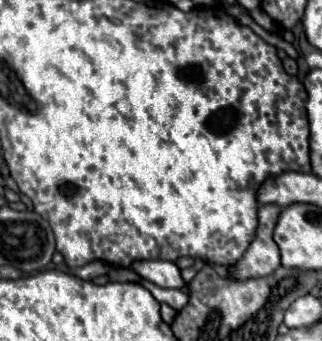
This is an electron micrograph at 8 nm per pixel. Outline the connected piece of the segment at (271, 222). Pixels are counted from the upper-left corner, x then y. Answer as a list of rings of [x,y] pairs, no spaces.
[[[261,205],[259,207],[257,235],[255,235],[253,243],[249,245],[249,249],[245,251],[245,255],[241,257],[241,261],[229,267],[233,277],[245,281],[251,277],[271,275],[279,267],[281,255],[279,255],[277,243],[273,241],[273,229],[277,225],[279,213],[281,213],[279,205]]]

